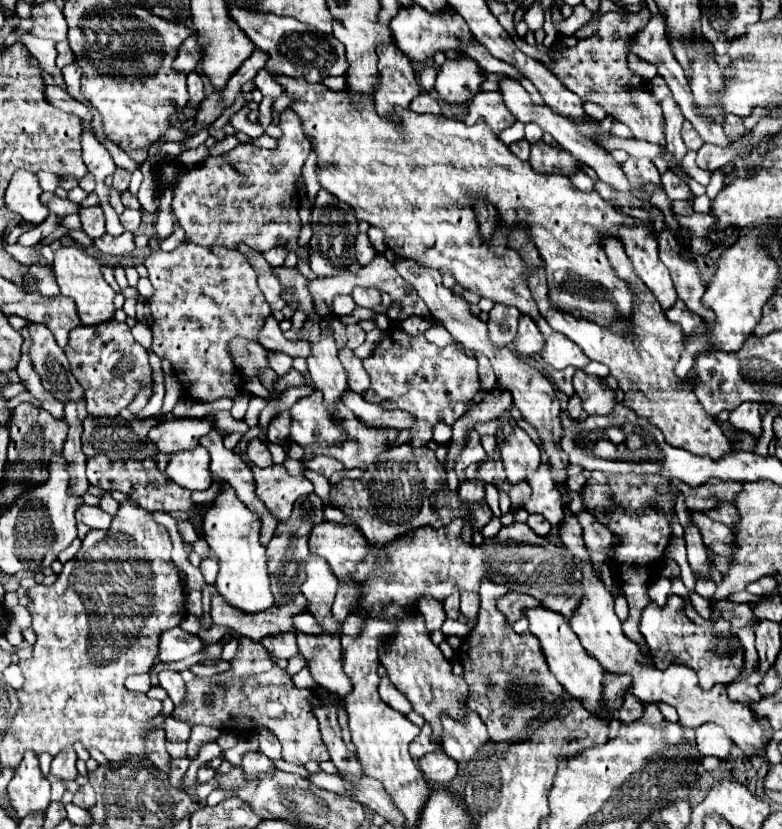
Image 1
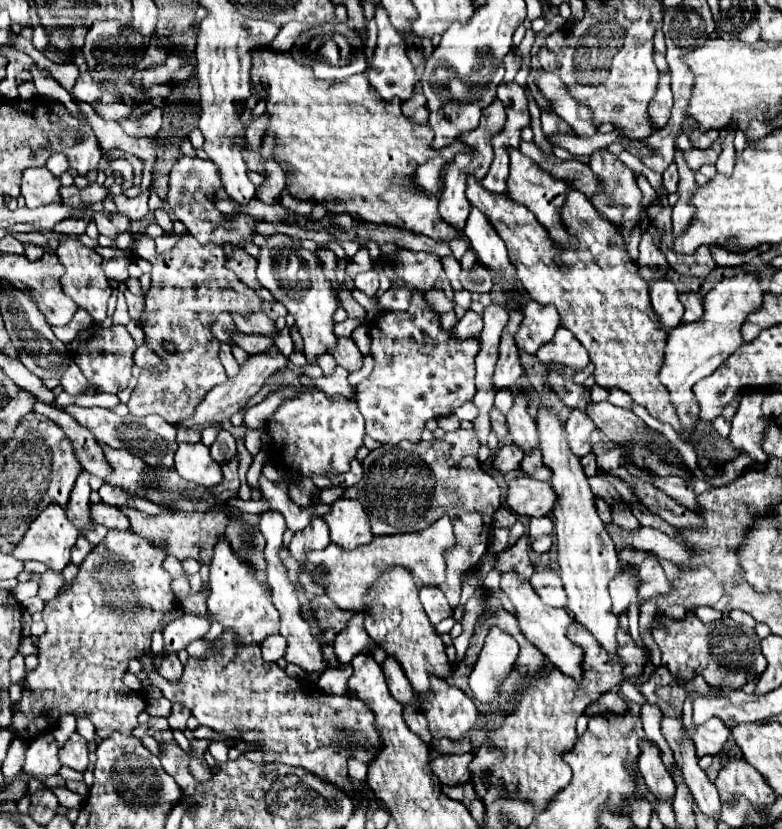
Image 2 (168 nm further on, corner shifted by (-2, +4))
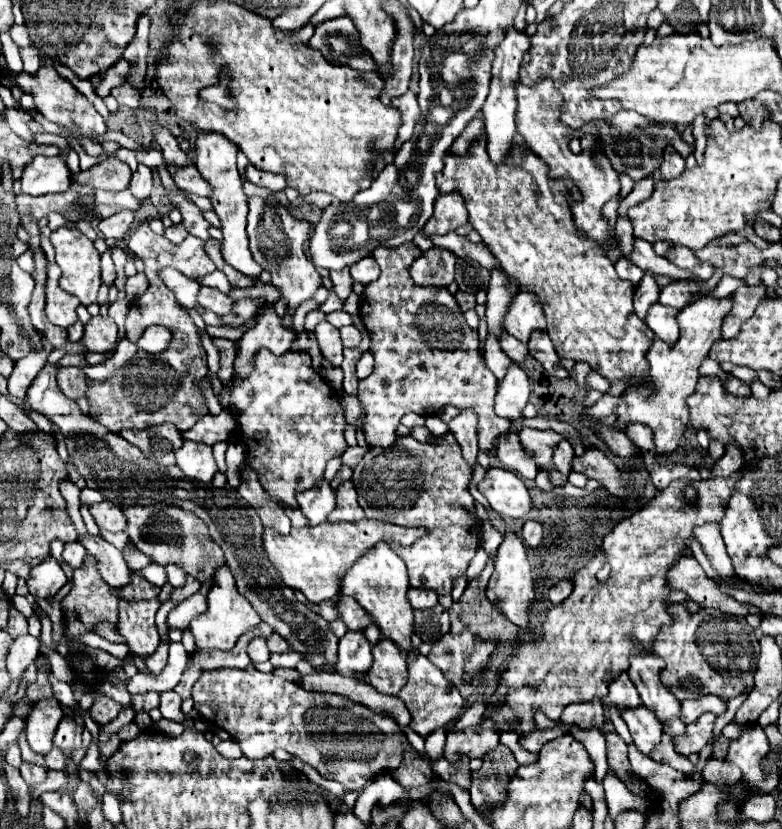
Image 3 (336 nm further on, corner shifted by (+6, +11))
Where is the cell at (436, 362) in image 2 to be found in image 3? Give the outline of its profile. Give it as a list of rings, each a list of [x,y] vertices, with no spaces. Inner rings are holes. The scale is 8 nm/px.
[[[401,244],[397,248],[377,246],[373,250],[373,258],[377,260],[381,268],[381,276],[375,282],[365,284],[365,290],[361,294],[361,310],[359,310],[365,322],[365,328],[371,332],[371,354],[375,358],[373,374],[359,382],[359,400],[367,410],[365,426],[363,426],[365,440],[369,446],[389,448],[395,442],[395,428],[399,426],[401,416],[407,414],[405,406],[409,406],[409,412],[423,414],[423,416],[439,414],[439,410],[445,406],[455,406],[459,410],[471,408],[476,412],[479,420],[478,445],[481,450],[489,452],[495,446],[497,438],[509,432],[511,428],[511,422],[507,418],[499,418],[493,412],[497,378],[485,366],[485,360],[481,360],[483,356],[479,348],[479,336],[465,322],[455,296],[447,288],[419,286],[413,282],[409,274],[409,266],[421,254],[423,252],[415,244]]]

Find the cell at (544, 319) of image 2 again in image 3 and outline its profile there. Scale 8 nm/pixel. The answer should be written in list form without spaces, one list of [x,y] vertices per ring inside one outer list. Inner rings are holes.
[[[519,292],[515,300],[511,300],[511,308],[505,316],[505,330],[521,342],[527,342],[533,330],[545,332],[543,310],[535,304],[535,296],[531,296],[531,292]]]

